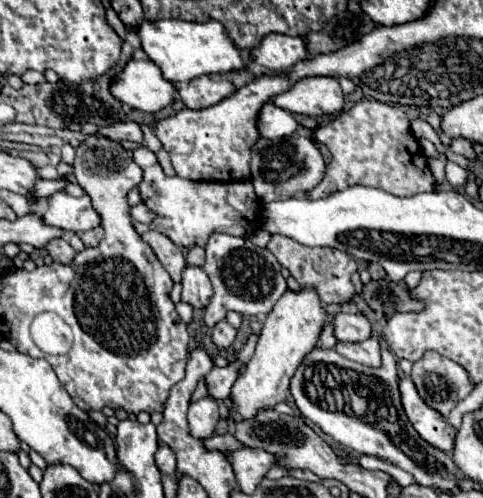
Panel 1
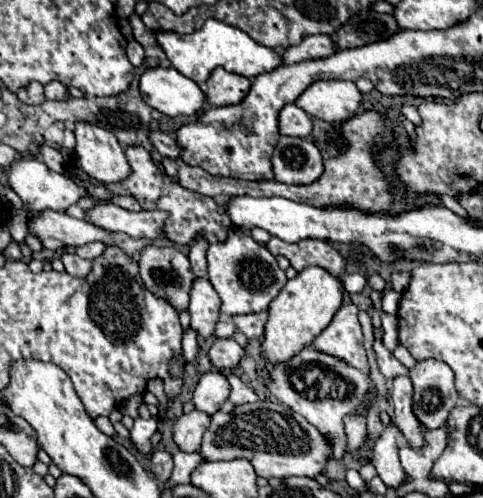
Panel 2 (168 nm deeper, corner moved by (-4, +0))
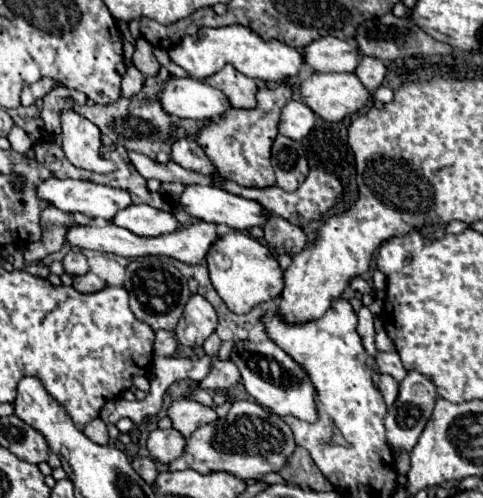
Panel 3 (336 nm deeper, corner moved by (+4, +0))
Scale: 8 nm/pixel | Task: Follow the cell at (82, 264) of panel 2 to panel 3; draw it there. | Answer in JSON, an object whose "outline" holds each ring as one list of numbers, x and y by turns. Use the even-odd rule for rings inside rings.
{"outline":[[86,272,82,276,72,276,72,286,80,292,96,292,100,288,104,288,104,280,98,278,94,272]]}

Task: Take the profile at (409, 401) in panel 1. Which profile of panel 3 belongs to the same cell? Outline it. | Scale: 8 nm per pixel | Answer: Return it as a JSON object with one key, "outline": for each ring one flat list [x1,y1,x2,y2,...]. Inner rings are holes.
{"outline":[[382,374,380,376,380,392,382,392,382,398,384,398,386,406,390,408,394,404,394,400,398,398,398,382,392,376]]}

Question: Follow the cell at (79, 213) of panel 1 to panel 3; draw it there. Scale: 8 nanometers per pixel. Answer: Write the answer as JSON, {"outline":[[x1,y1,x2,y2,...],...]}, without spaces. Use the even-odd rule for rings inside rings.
{"outline":[[132,204,124,210,120,210,112,222,116,226,122,226,138,236,160,236,160,234,170,234,180,226,180,222,170,214,170,212,162,212,156,210,148,204]]}

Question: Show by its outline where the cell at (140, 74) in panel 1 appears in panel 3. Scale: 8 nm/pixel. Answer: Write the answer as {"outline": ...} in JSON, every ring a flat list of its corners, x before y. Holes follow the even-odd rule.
{"outline":[[170,76,158,92,158,102,166,114,192,120,212,120,230,108,220,90,190,76]]}

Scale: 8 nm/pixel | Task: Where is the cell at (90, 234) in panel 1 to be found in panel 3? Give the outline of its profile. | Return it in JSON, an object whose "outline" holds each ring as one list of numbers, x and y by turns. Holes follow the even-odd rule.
{"outline":[[68,252,62,262,64,262,64,270,66,270,70,276,88,270,88,258,86,258,82,252]]}

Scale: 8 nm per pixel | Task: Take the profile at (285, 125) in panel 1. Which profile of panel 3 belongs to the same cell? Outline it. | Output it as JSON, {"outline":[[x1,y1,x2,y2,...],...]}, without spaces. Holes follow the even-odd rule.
{"outline":[[290,100,282,108,278,132,292,140,302,140,312,130,314,120,316,114,306,104,302,104,300,100]]}

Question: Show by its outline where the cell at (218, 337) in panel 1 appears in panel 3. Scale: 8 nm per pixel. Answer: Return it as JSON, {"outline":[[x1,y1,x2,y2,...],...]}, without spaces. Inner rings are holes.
{"outline":[[214,356,214,364,208,376,200,382,202,388,208,390,228,390,240,380,240,372,232,360,220,360]]}

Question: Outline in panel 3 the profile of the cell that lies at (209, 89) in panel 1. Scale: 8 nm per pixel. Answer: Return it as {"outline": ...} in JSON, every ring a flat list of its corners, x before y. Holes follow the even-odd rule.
{"outline":[[226,64,220,72,216,72,214,76,208,76,204,80,208,86,220,90,230,106,234,108,254,108,254,96,258,90,258,82,236,72,236,68,232,68,232,64]]}

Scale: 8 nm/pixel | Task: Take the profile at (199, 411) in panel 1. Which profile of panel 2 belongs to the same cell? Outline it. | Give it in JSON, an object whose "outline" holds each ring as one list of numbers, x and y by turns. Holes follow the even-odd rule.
{"outline":[[192,410,186,416,180,416,172,426,172,442,182,452,196,452,202,444,202,436,210,424,210,416,198,410]]}

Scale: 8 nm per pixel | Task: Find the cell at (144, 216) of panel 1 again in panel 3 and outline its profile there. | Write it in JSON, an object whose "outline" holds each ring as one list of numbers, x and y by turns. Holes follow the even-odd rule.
{"outline":[[50,176,46,180,42,180,36,188,36,196,38,200,44,200,52,206,56,206,62,212,74,214,74,212,82,212,90,218,104,218,104,220,112,220,112,216,122,210,128,208,132,204,130,194,112,186,104,186,104,184,94,184,94,182,84,182,84,180,62,180,56,176]]}

